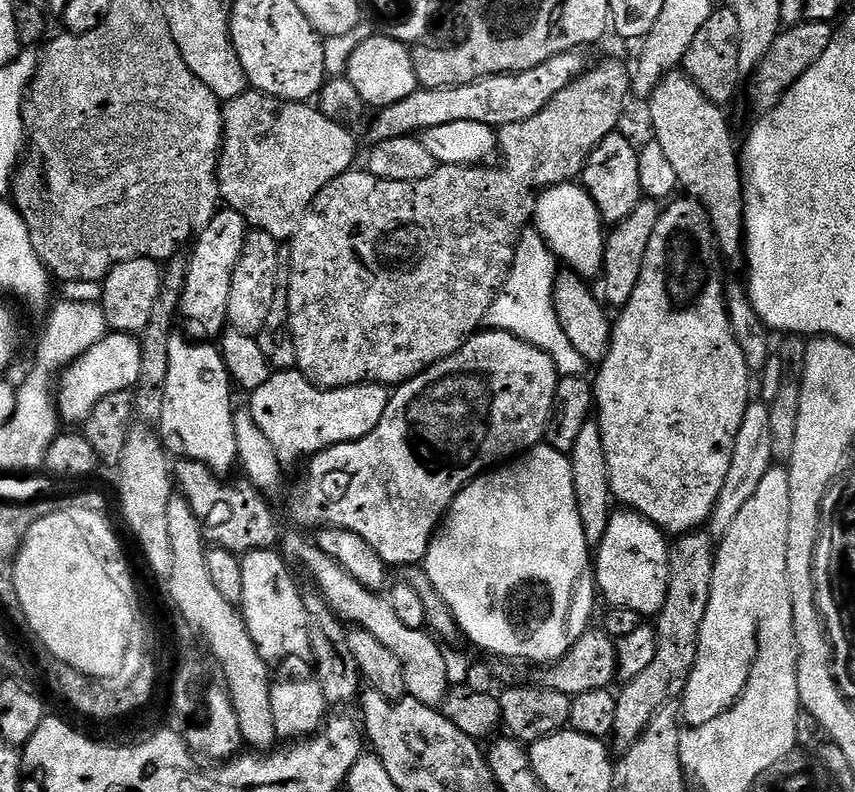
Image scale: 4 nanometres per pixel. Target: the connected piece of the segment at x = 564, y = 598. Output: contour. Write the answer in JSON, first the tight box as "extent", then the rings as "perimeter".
{"extent":[422,442,598,666],"perimeter":[[[541,442],[537,444],[536,447],[530,448],[527,452],[515,457],[511,462],[505,463],[495,470],[489,470],[485,472],[483,476],[478,476],[476,479],[470,481],[470,483],[457,494],[452,505],[448,507],[448,512],[445,514],[444,519],[440,521],[440,526],[436,530],[435,537],[430,542],[428,552],[423,558],[422,567],[424,573],[430,578],[434,590],[438,590],[438,594],[444,599],[450,611],[452,611],[452,617],[456,620],[457,629],[459,629],[461,633],[465,632],[465,634],[468,635],[470,643],[477,644],[482,651],[489,652],[492,656],[501,656],[504,660],[529,660],[532,664],[540,664],[539,666],[555,664],[557,660],[561,660],[561,658],[578,642],[578,638],[582,638],[582,634],[588,631],[590,625],[593,623],[592,611],[596,608],[596,600],[598,604],[598,589],[594,579],[594,556],[590,551],[590,545],[586,542],[586,534],[582,530],[582,518],[578,518],[578,502],[574,498],[574,478],[572,477],[571,459],[569,459],[565,453],[554,450],[546,442]]]}

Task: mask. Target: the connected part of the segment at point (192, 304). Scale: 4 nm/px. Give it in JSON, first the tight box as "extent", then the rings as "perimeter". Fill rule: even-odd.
{"extent":[178,206,249,338],"perimeter":[[[227,206],[217,210],[210,223],[200,229],[198,239],[191,245],[192,254],[190,253],[188,260],[188,273],[184,292],[181,294],[178,315],[181,321],[184,319],[183,331],[189,337],[216,338],[223,333],[228,324],[230,282],[234,274],[234,266],[238,266],[238,258],[242,254],[242,246],[246,242],[249,231],[242,214]]]}

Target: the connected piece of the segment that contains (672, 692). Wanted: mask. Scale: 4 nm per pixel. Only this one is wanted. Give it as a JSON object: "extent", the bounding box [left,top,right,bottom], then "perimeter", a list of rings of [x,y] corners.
{"extent":[612,530,717,746],"perimeter":[[[704,530],[687,533],[671,545],[666,602],[654,620],[658,634],[658,654],[654,654],[654,662],[650,662],[650,666],[646,666],[638,678],[627,681],[623,685],[624,689],[619,689],[616,698],[618,710],[612,736],[621,746],[634,743],[646,730],[646,726],[650,726],[662,706],[679,701],[684,695],[684,687],[690,678],[690,670],[694,670],[694,658],[698,654],[700,627],[710,602],[717,547],[717,541]]]}

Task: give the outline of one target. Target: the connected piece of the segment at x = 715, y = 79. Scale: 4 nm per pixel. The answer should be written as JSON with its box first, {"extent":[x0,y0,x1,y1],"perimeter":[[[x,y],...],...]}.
{"extent":[682,6,742,106],"perimeter":[[[727,6],[717,7],[712,16],[694,34],[694,42],[690,42],[690,50],[686,50],[682,71],[687,74],[710,98],[710,102],[721,106],[728,106],[728,103],[736,96],[736,87],[740,84],[742,73],[738,66],[738,50],[740,49],[740,35],[738,34],[738,18],[733,14],[732,9]]]}

